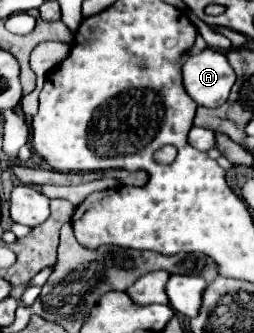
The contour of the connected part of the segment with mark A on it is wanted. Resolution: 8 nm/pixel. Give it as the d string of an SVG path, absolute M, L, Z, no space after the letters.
M218 49L190 53L182 65L182 77L188 95L204 107L224 105L236 81L234 69Z

